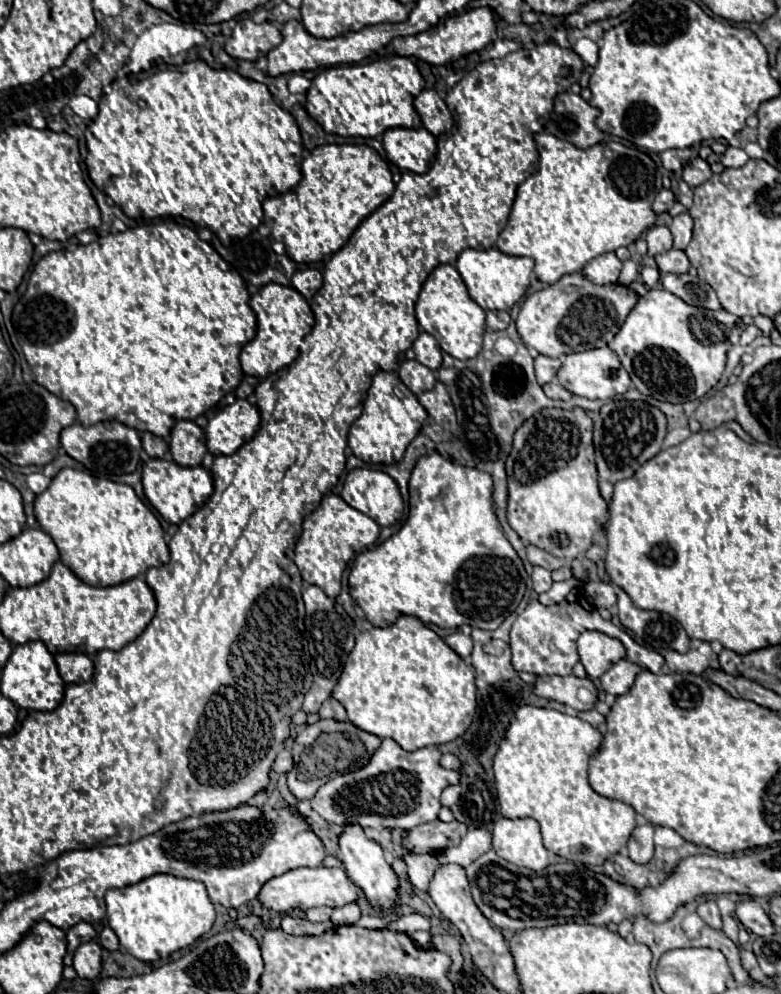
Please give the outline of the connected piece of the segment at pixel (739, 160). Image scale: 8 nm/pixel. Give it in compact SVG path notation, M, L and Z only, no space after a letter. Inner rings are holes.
M727 148L725 150L725 154L721 154L719 156L719 162L723 164L723 166L731 166L731 168L739 168L739 166L745 166L745 162L749 160L749 156L741 150L741 148Z

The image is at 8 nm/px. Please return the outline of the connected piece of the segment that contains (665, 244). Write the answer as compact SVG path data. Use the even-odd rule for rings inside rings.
M651 226L647 232L645 232L645 240L649 244L649 256L657 256L657 254L663 254L667 250L673 248L673 236L669 232L667 226Z

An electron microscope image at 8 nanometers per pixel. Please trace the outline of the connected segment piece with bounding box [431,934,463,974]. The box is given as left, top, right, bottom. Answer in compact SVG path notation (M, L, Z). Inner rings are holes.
M437 934L437 936L433 936L431 942L439 952L445 952L453 960L451 966L449 966L449 974L459 972L461 964L463 964L463 958L461 958L461 952L459 952L459 940L453 938L451 934Z

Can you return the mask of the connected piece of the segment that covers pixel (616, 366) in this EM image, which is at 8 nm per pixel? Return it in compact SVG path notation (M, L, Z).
M607 346L565 354L561 358L561 362L563 364L557 372L557 378L559 378L561 386L565 390L569 390L571 394L577 394L577 396L583 396L583 398L589 398L589 400L595 400L595 398L605 400L605 398L619 396L619 394L623 394L631 388L631 378L627 374L627 370L621 366L615 352L611 352Z

